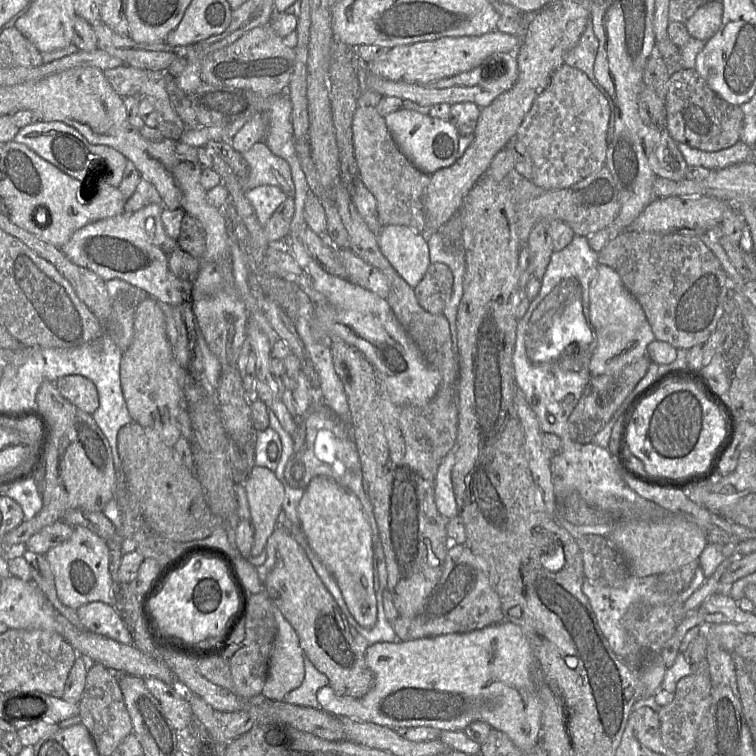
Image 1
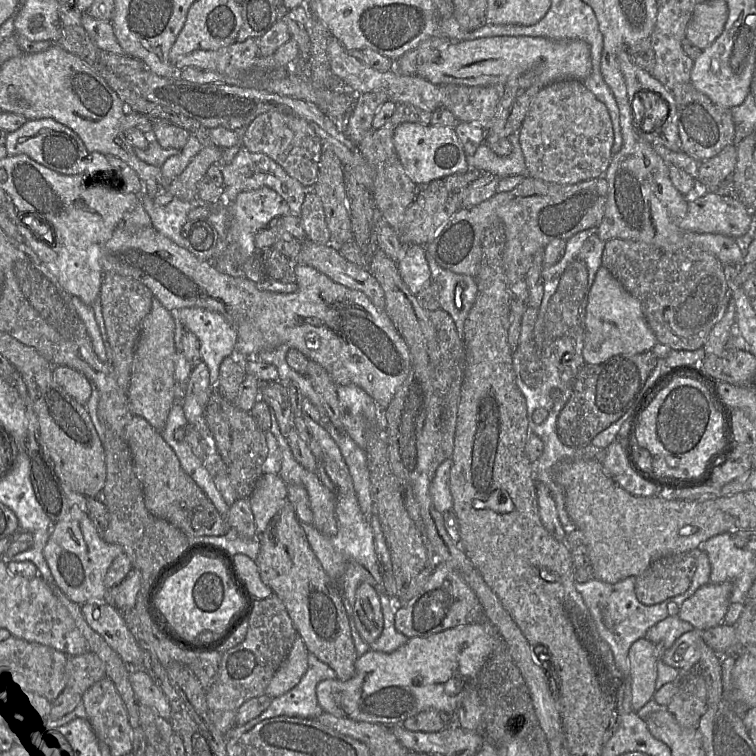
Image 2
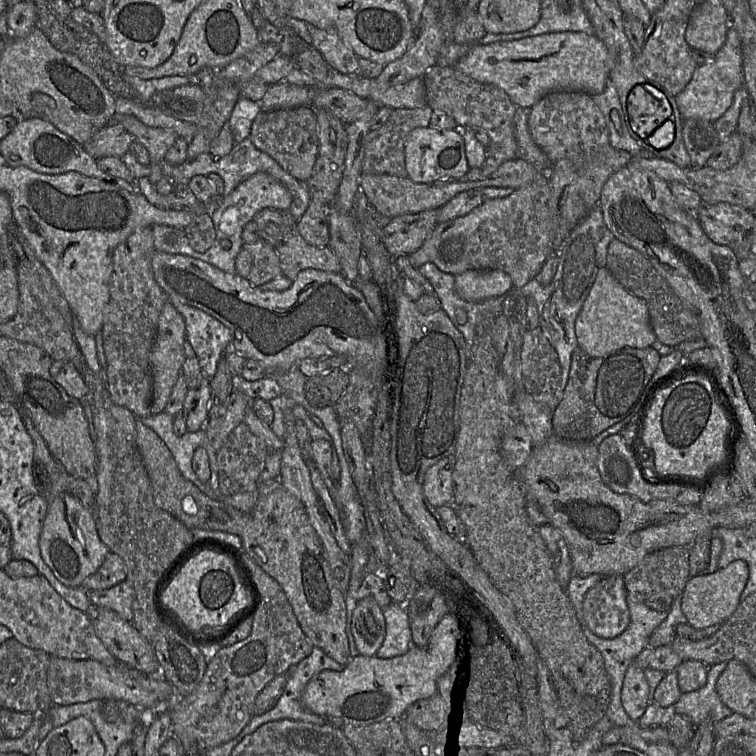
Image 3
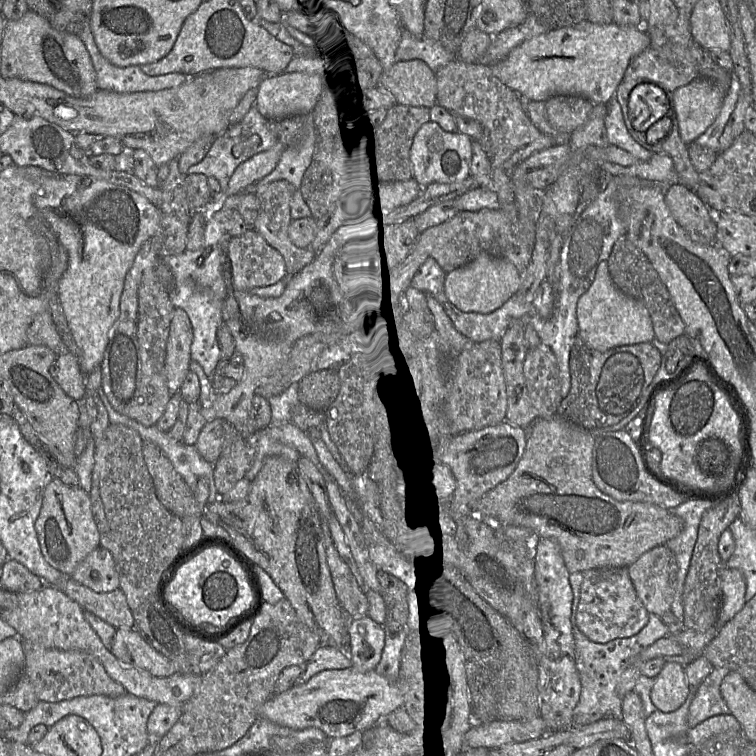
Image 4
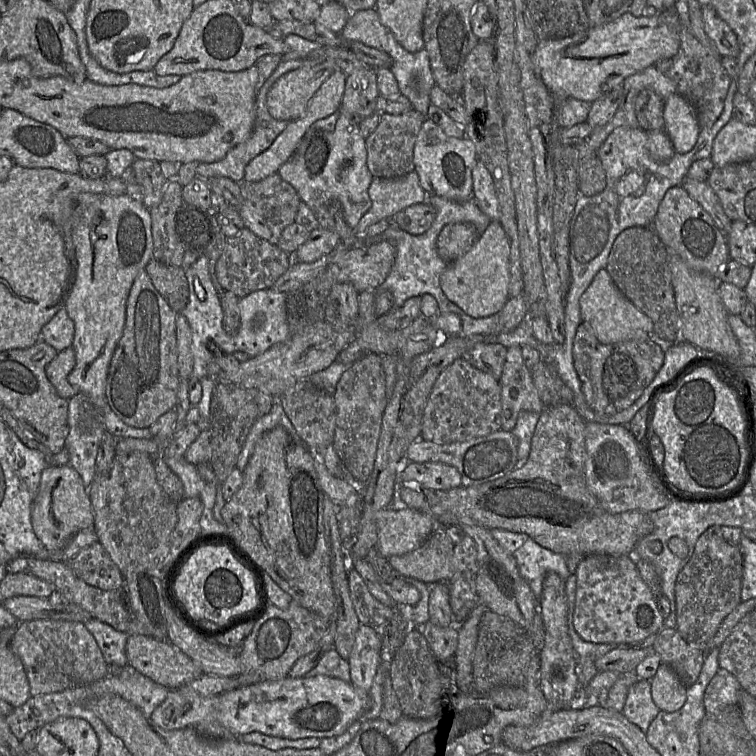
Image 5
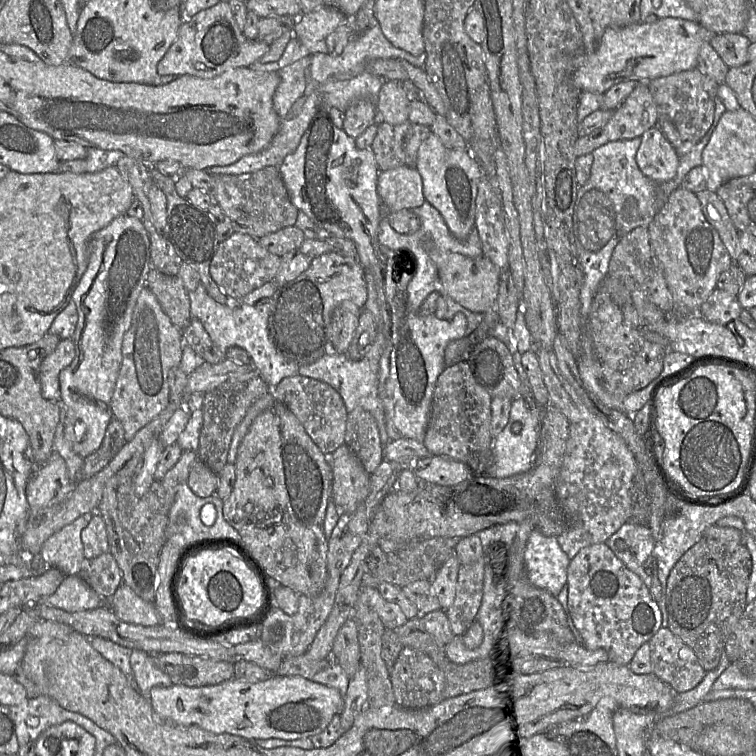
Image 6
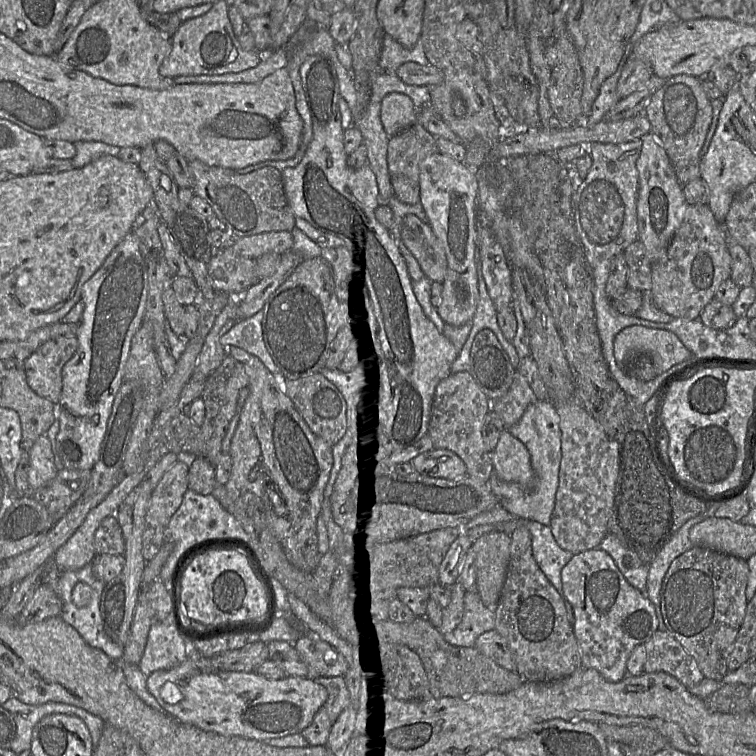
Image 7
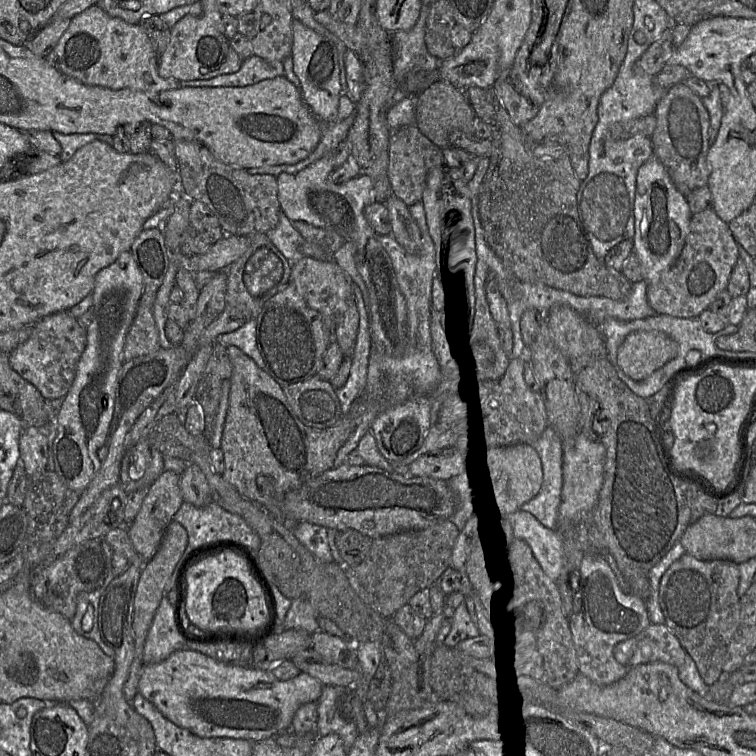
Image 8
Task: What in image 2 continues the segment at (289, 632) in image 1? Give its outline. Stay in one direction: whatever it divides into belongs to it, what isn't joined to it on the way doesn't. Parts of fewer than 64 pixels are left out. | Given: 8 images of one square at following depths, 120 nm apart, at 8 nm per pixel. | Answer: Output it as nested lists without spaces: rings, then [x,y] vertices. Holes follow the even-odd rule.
[[[298,636],[288,655],[267,685],[265,694],[273,699],[294,688],[307,671],[307,657],[308,650],[302,638]]]

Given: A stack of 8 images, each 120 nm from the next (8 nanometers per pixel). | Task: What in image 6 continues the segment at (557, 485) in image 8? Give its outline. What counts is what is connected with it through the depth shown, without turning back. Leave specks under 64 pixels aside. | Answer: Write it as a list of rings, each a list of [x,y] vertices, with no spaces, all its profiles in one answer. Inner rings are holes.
[[[525,398],[512,400],[508,424],[495,438],[492,444],[493,462],[487,471],[487,475],[495,478],[506,478],[517,474],[528,472],[535,463],[537,448],[540,437],[543,413],[532,412]],[[514,422],[522,424],[520,433],[512,431]]]

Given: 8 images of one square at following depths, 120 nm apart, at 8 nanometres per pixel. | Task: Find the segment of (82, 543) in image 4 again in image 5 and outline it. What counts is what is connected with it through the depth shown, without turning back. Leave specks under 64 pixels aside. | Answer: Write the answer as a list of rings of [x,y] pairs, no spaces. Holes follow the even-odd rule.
[[[48,465],[41,474],[31,507],[32,528],[47,551],[63,551],[81,530],[94,527],[91,501],[78,473],[70,465]]]

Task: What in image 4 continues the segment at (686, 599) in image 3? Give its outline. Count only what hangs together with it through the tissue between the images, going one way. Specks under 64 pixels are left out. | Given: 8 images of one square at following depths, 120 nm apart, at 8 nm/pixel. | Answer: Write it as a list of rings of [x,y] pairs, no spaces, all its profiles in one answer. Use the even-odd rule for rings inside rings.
[[[725,567],[720,574],[722,604],[719,610],[717,629],[731,620],[745,605],[746,580],[736,569]]]

